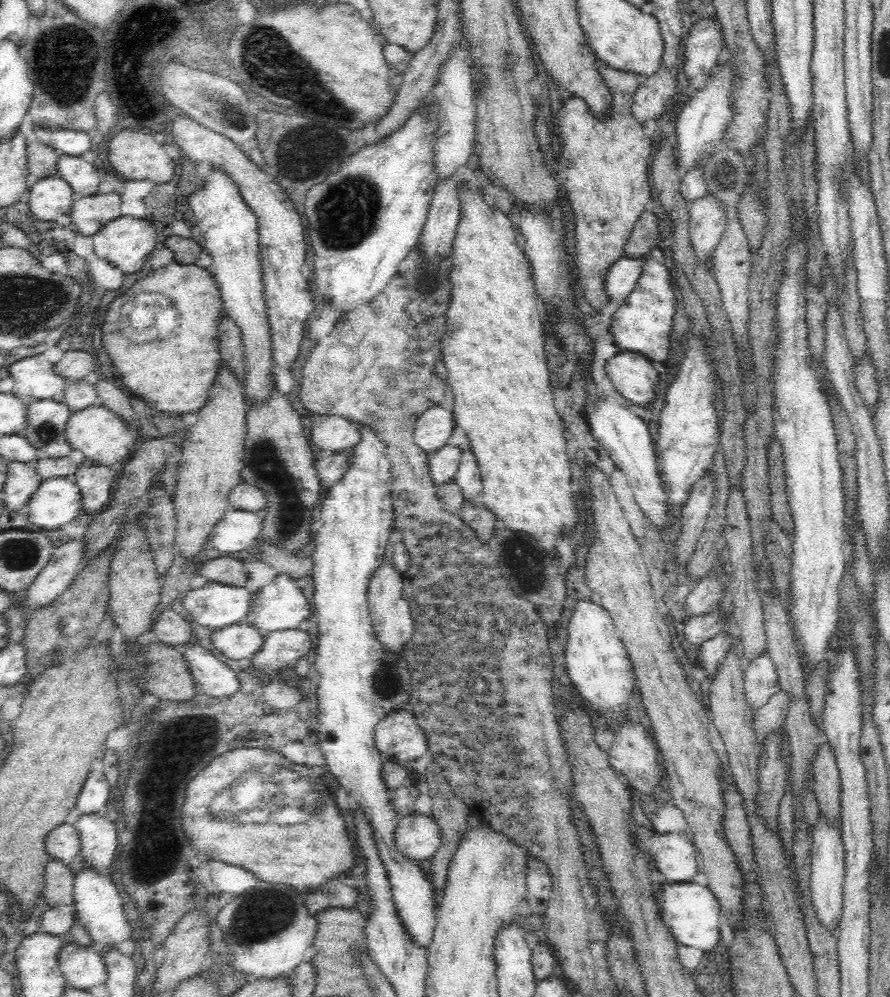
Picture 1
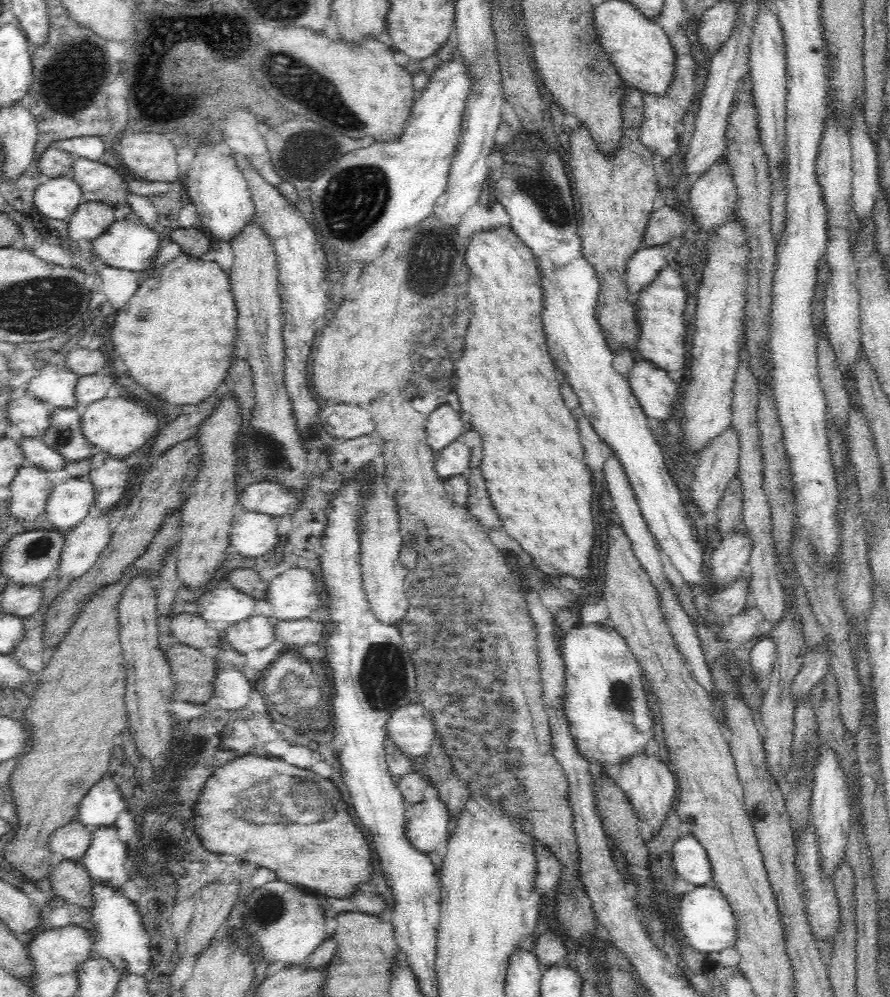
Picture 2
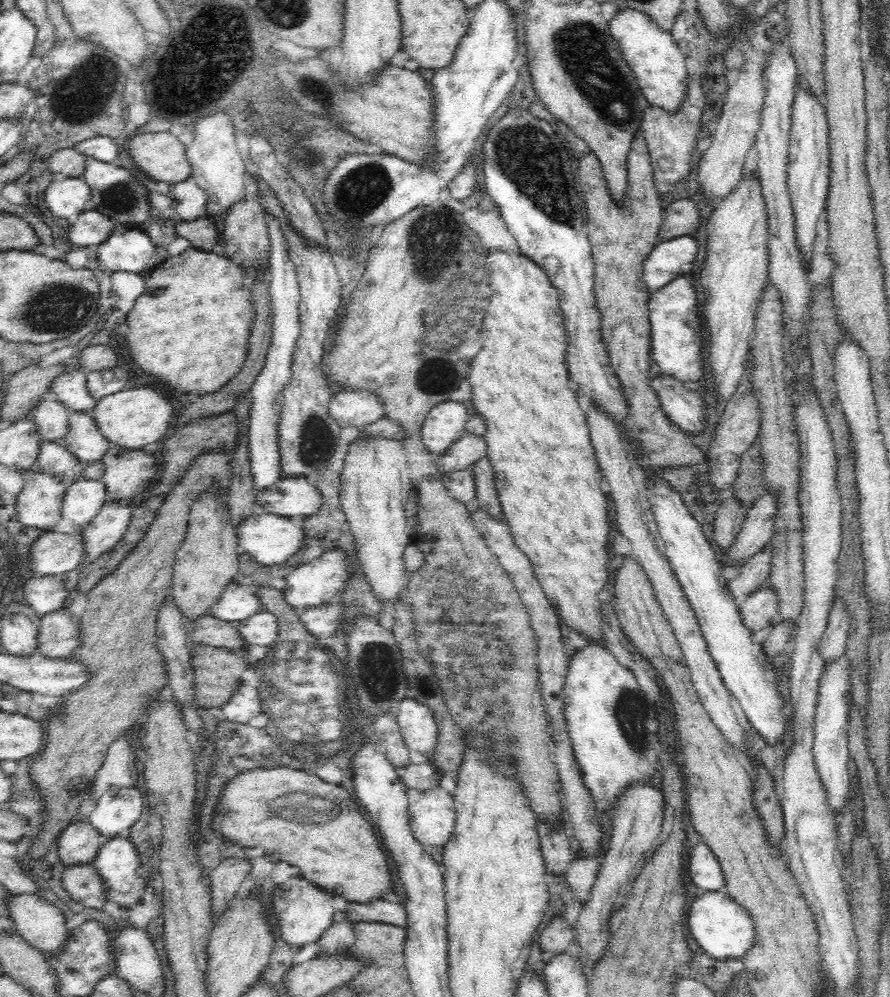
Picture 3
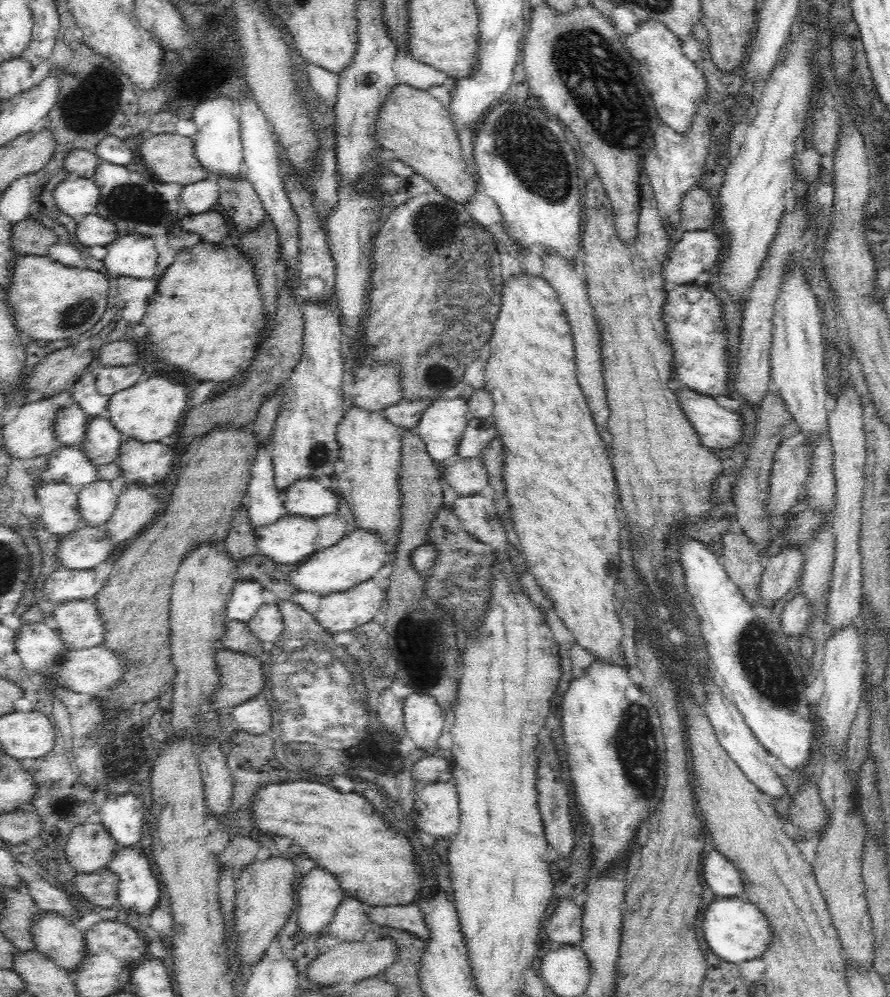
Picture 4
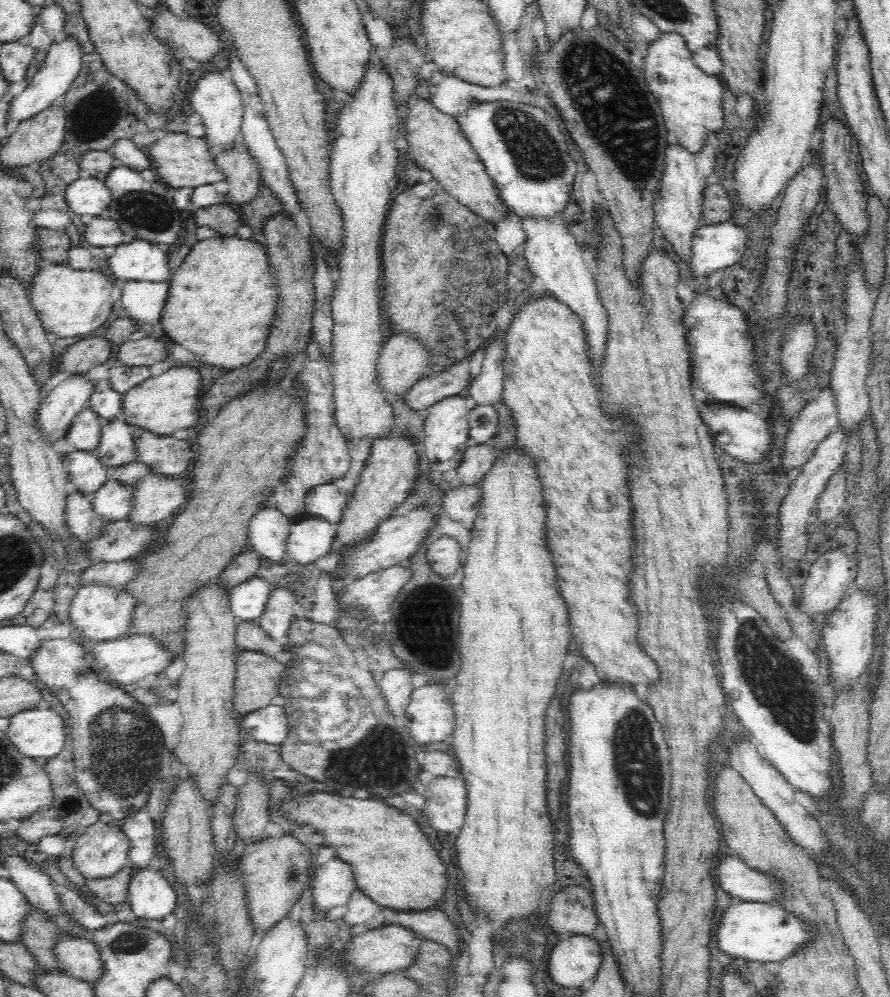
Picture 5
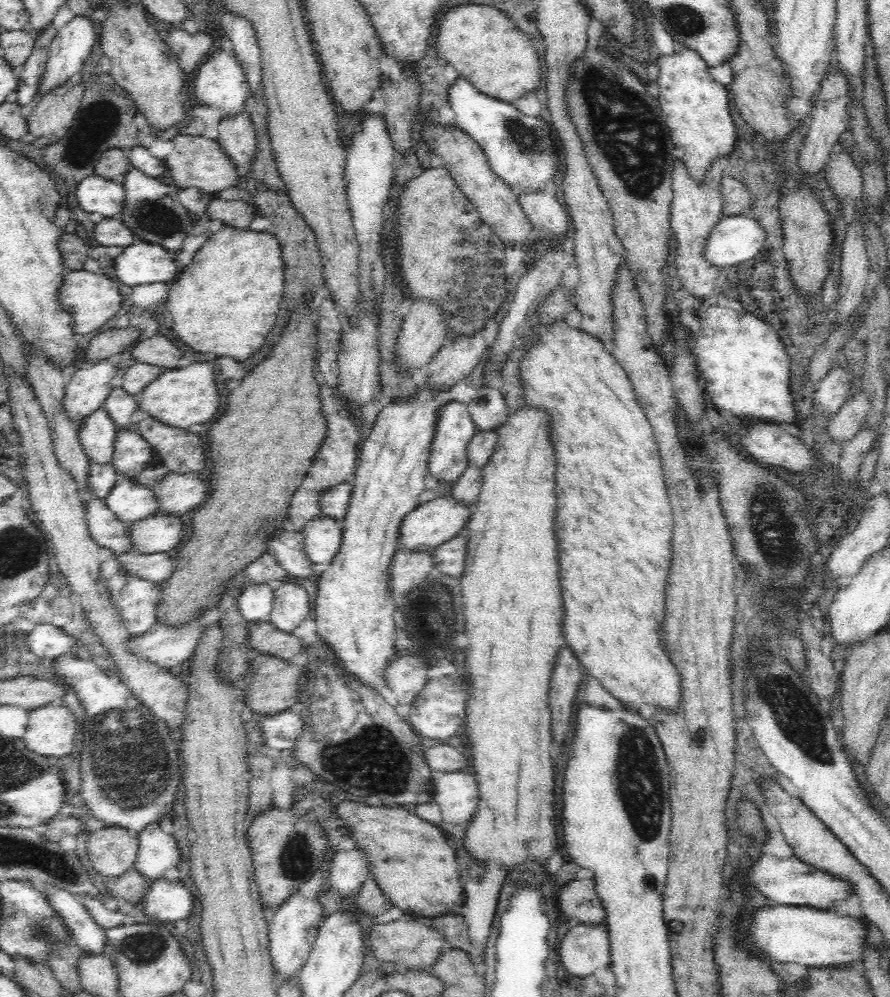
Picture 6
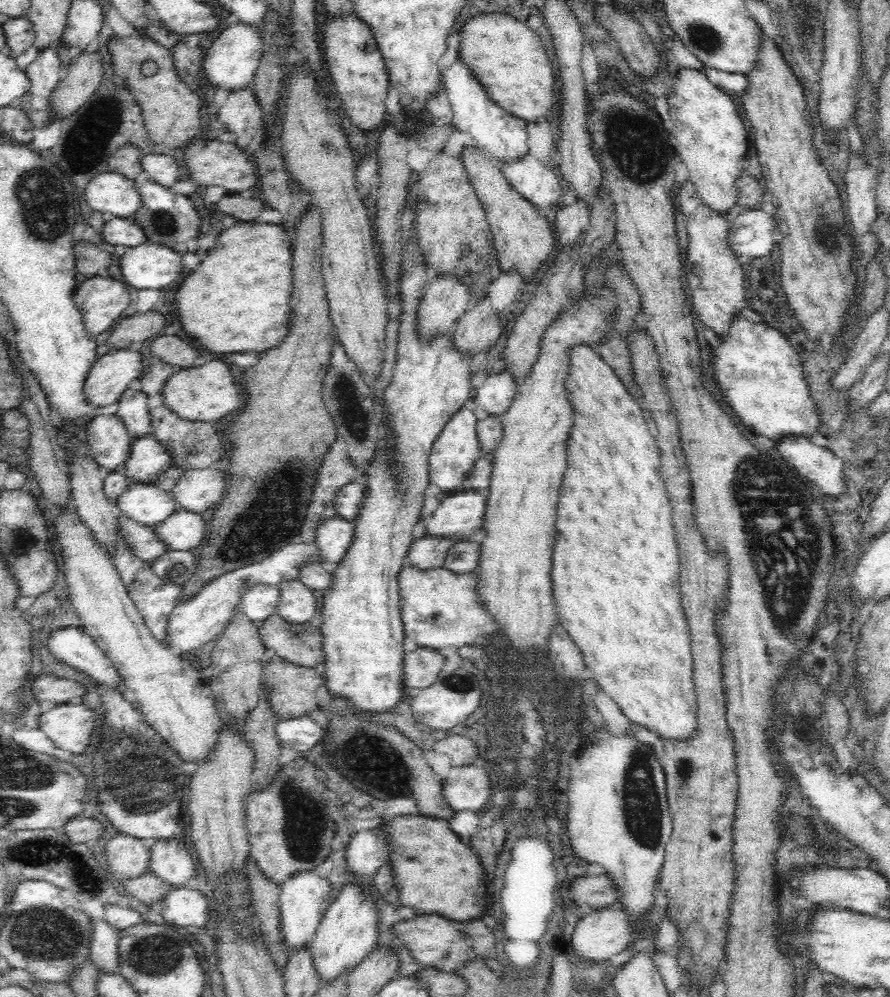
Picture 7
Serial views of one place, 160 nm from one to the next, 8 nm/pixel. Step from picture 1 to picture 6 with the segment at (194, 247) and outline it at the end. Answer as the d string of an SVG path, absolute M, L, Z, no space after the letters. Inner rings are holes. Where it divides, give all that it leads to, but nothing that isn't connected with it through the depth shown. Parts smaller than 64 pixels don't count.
M215 198L207 204L205 213L205 222L219 220L223 227L206 239L188 266L180 269L177 278L171 282L165 306L172 316L176 336L186 346L194 348L196 352L214 352L216 356L246 361L263 348L281 310L285 282L280 243L268 231L248 229L257 216L253 204Z

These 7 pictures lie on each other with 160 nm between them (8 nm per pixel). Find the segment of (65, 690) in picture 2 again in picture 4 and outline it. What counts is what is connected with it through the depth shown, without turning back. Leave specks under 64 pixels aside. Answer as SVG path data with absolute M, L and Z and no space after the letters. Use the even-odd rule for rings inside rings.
M252 425L244 430L222 428L212 430L208 436L201 438L192 449L194 455L184 471L180 473L170 496L165 498L164 507L146 528L130 543L128 548L116 560L108 580L93 597L96 611L104 621L104 636L100 645L114 651L120 659L124 659L126 670L120 680L110 686L104 697L94 697L98 707L102 709L102 729L107 727L122 711L128 711L134 705L145 705L158 699L175 676L175 668L171 661L171 633L169 625L169 608L171 600L172 580L185 555L196 547L196 544L211 540L223 542L228 534L232 516L238 504L246 495L250 472L258 451Z

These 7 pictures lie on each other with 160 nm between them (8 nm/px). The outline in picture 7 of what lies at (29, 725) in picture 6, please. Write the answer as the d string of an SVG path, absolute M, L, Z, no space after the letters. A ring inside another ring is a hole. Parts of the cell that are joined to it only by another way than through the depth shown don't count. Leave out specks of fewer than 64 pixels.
M63 703L41 714L36 726L48 736L54 747L70 754L82 754L90 744L94 724L96 716L90 707L82 703Z

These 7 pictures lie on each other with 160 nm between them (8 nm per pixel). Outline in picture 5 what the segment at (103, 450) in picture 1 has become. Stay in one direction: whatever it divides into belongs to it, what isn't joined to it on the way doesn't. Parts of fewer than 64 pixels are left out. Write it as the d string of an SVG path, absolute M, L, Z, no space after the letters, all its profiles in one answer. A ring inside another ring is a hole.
M174 368L157 377L150 377L122 394L121 415L129 426L136 426L157 436L171 436L174 431L193 428L200 418L198 392L203 392L203 370Z

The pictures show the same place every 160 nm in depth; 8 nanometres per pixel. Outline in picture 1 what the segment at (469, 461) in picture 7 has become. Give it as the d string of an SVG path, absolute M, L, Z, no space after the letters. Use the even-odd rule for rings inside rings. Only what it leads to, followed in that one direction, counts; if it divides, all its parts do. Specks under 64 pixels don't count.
M430 406L417 418L413 433L415 444L428 455L440 450L455 430L455 418L452 412L442 407Z

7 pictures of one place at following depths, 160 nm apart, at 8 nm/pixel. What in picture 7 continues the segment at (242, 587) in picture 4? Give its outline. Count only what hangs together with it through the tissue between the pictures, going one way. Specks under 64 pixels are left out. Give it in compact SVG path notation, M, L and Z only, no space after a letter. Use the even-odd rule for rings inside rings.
M254 585L243 592L239 603L248 619L252 622L263 622L269 616L277 614L279 596L279 585Z

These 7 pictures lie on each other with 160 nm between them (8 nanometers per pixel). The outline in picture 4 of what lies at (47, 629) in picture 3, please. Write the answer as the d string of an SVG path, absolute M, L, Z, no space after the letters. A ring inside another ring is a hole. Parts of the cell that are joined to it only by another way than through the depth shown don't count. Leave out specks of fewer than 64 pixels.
M86 599L68 601L50 610L57 624L60 641L68 651L100 645L104 636L104 621L96 611L96 602Z

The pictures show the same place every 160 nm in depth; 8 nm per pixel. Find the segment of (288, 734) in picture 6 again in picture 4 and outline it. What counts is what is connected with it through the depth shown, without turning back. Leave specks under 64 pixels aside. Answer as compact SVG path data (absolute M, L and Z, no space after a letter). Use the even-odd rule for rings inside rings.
M262 690L251 700L232 708L228 714L233 730L252 734L271 733L272 711Z

